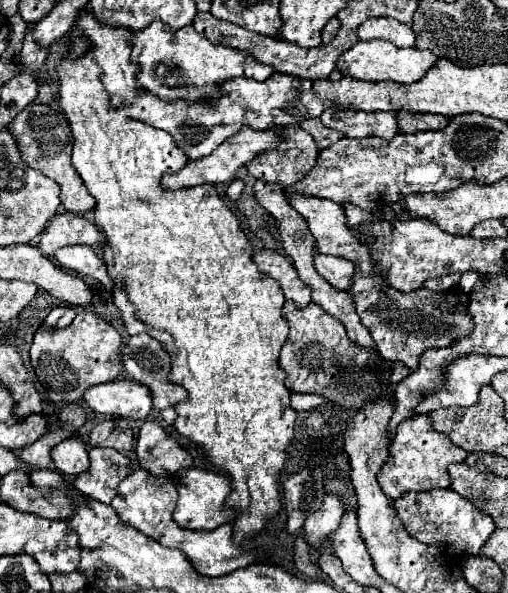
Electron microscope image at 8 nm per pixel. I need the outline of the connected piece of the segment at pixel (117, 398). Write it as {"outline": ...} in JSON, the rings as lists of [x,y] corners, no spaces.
{"outline":[[[113,380],[91,386],[83,398],[95,412],[113,418],[145,420],[153,408],[149,388],[133,380]]]}

